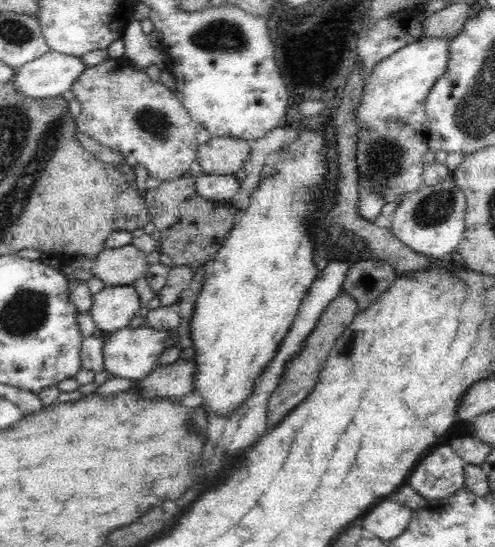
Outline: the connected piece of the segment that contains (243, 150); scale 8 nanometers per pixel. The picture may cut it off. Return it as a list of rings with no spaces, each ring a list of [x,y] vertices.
[[[212,137],[198,145],[196,158],[202,174],[230,175],[247,166],[251,142],[234,137]]]

